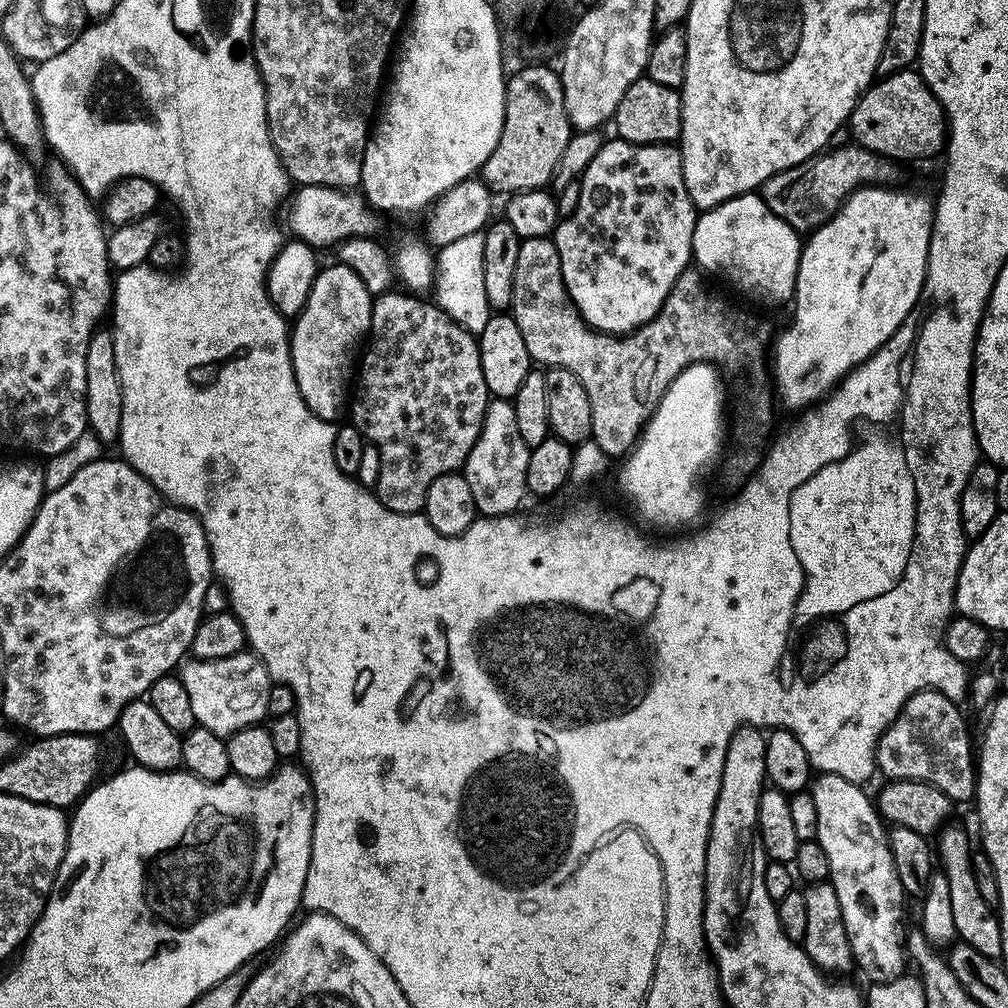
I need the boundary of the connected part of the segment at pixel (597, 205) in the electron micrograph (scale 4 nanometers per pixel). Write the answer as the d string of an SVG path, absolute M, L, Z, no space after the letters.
M608 138L598 150L598 154L594 154L594 158L590 158L590 162L584 167L584 175L579 177L578 181L581 186L578 204L572 214L563 217L557 223L554 233L564 285L574 302L574 306L580 312L581 318L591 328L595 328L597 332L607 332L610 336L627 336L628 333L641 328L643 324L651 322L660 313L674 282L689 267L692 260L692 239L694 238L698 209L692 203L690 194L686 190L680 150L679 147L672 144L631 144L619 138Z

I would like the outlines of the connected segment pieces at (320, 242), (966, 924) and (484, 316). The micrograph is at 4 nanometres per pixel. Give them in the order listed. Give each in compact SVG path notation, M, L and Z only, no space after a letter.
M306 184L297 187L291 193L286 204L287 208L289 228L287 231L295 239L304 240L317 250L328 248L331 244L339 246L344 241L353 240L359 236L375 237L376 231L380 228L381 217L376 209L356 190Z
M945 826L938 833L940 841L935 842L934 852L946 882L950 882L950 910L954 910L954 926L957 937L963 943L974 946L982 954L993 958L1002 957L1002 934L1000 921L993 905L987 904L978 894L978 882L974 882L972 873L972 852L968 848L968 836L960 828Z
M480 232L466 234L466 238L458 238L458 242L450 242L450 246L439 249L434 260L435 303L455 324L473 334L486 330L486 322L494 314L493 308L486 302L486 282L482 270L483 245L484 238Z

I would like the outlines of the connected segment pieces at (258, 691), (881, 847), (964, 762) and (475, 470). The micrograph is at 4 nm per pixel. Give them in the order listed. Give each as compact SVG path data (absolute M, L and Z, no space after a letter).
M245 650L221 660L188 658L179 665L178 675L182 686L186 686L186 695L190 698L190 707L194 710L197 725L206 730L214 730L214 734L227 738L233 736L238 730L259 725L263 721L260 719L268 716L268 699L273 681L268 675L263 660L251 651Z
M827 774L817 775L810 784L814 806L818 809L815 840L822 850L826 850L826 858L830 858L830 882L838 894L838 906L842 906L842 922L846 926L846 938L850 942L855 967L861 968L869 976L869 981L880 984L903 977L906 972L906 936L903 931L900 933L906 895L895 872L885 821L876 810L873 797L867 796L864 790L846 778Z
M927 688L911 696L902 710L892 720L876 744L876 767L879 775L888 780L917 780L923 784L933 784L947 794L953 802L971 801L976 794L976 764L974 763L974 740L968 737L968 724L960 713L961 705L946 698L941 692Z
M489 399L488 409L482 422L478 442L466 458L462 475L470 482L470 494L474 494L476 510L480 516L506 516L517 511L528 492L526 466L530 449L518 434L518 422L514 419L511 399Z

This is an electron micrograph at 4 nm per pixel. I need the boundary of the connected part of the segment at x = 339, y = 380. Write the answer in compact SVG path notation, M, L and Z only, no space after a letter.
M333 262L329 268L328 265L321 267L314 278L310 298L306 298L306 306L291 325L294 378L306 406L318 418L336 422L341 419L340 411L343 408L345 411L350 385L354 380L354 365L358 360L355 348L361 347L372 326L373 299L354 270Z

